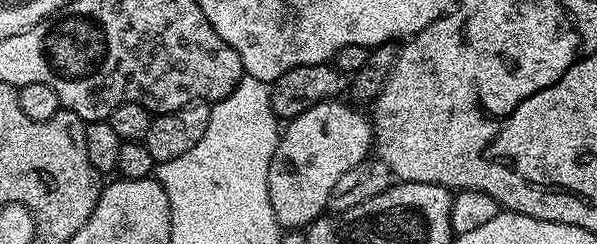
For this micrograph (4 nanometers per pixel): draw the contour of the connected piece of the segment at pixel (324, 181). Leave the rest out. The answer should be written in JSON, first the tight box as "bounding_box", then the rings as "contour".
{"bounding_box":[268,101,374,228],"contour":[[[346,101],[317,103],[281,128],[268,165],[268,197],[279,228],[309,228],[327,210],[332,185],[371,154],[374,128],[362,111]]]}

